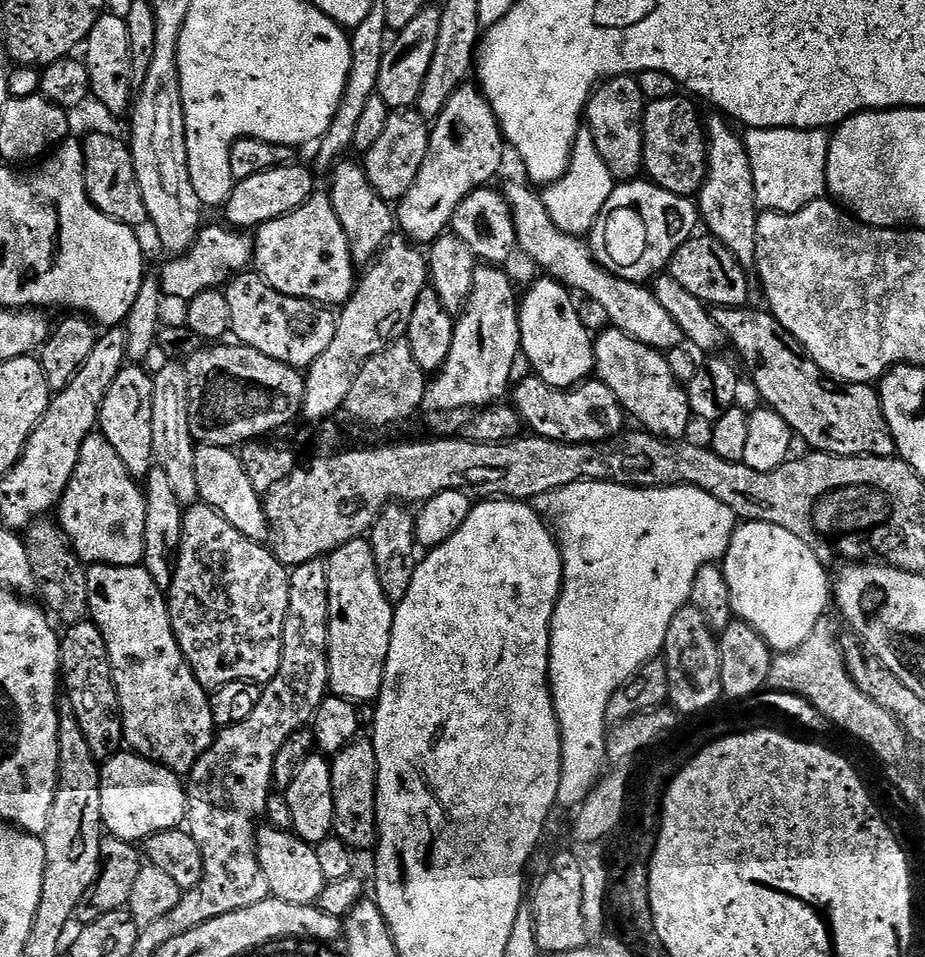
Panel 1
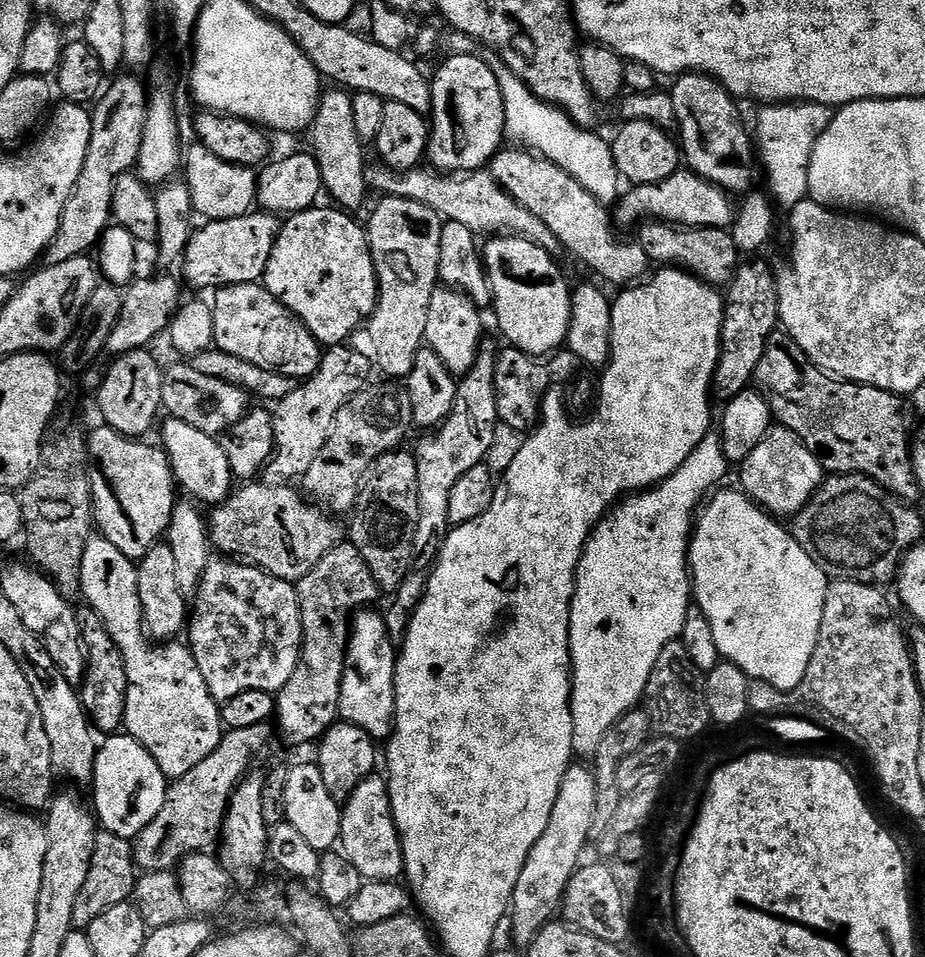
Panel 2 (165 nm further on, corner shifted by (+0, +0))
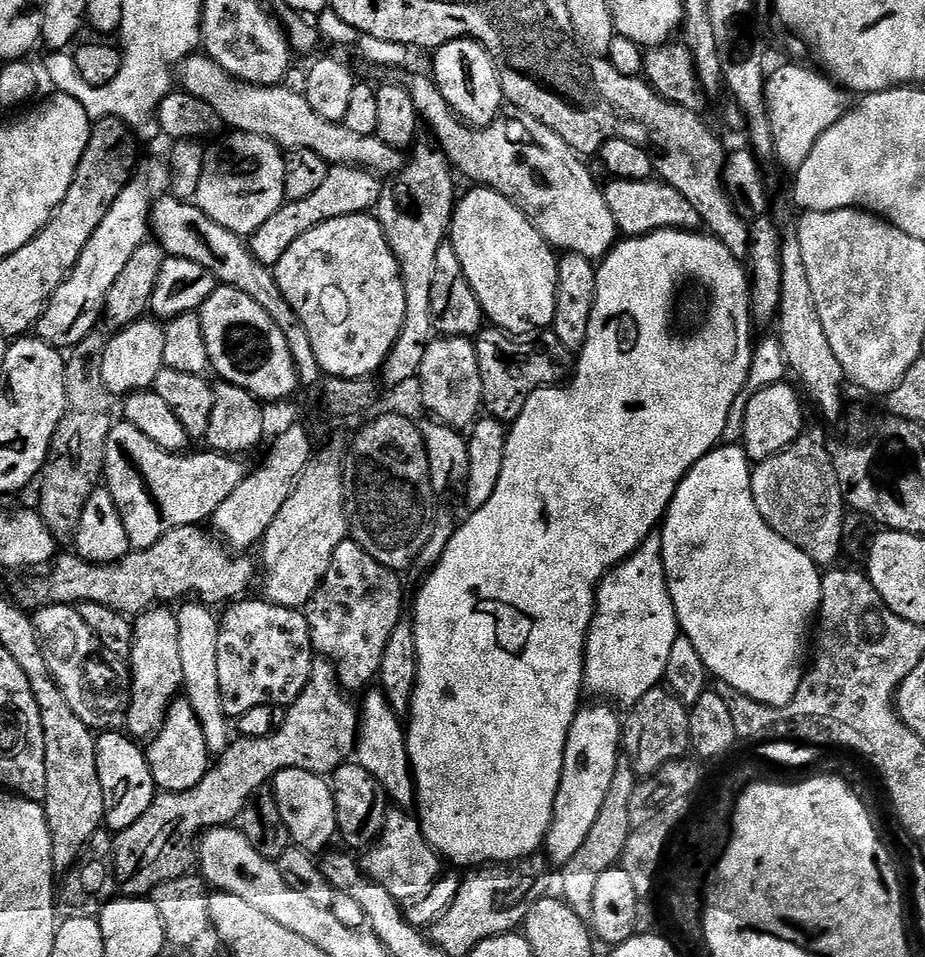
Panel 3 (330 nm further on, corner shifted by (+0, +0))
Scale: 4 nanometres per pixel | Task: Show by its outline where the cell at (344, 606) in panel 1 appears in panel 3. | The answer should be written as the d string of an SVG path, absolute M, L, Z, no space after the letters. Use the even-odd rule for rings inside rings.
M368 690L363 693L364 705L359 705L360 733L356 735L355 763L361 764L369 774L378 778L378 786L387 794L397 809L408 810L416 802L416 779L412 777L410 763L410 740L401 713L393 710L384 693Z

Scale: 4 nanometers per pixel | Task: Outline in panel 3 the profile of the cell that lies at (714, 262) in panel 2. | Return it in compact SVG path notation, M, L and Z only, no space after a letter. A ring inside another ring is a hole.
M609 179L603 185L606 206L610 206L610 214L614 214L614 222L619 235L624 238L651 236L667 228L676 228L679 232L692 234L701 227L698 210L679 190L674 190L664 180L617 180Z

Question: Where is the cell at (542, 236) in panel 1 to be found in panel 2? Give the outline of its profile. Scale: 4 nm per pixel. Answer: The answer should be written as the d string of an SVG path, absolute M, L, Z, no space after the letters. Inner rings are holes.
M373 163L368 169L368 186L373 193L380 192L381 197L397 196L407 200L417 200L430 206L445 221L453 220L466 230L492 238L497 234L522 236L524 239L542 246L547 252L556 254L561 244L553 232L530 212L492 177L491 171L466 172L463 174L445 174L431 166L412 168L409 172L395 172L385 168L383 163Z

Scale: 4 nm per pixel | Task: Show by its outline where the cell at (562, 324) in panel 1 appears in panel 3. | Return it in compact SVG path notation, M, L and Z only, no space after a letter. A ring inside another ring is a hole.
M493 188L471 189L459 197L452 213L450 243L458 262L462 262L464 277L470 282L485 317L503 332L518 336L528 336L541 330L551 329L556 317L556 287L558 286L558 266L560 261L551 244L528 221L528 215L513 202L498 194Z

